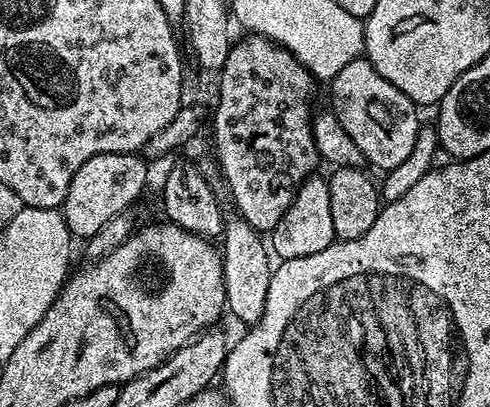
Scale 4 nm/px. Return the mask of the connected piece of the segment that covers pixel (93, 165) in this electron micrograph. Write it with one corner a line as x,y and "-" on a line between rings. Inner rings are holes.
103,153
91,157
91,161
83,161
83,165
79,165
79,173
71,179
71,189
67,191
63,204
70,236
77,238
78,235
81,241
88,241
103,229
103,225
107,225
107,221
111,221
111,217
134,206
149,179
148,165
137,153

